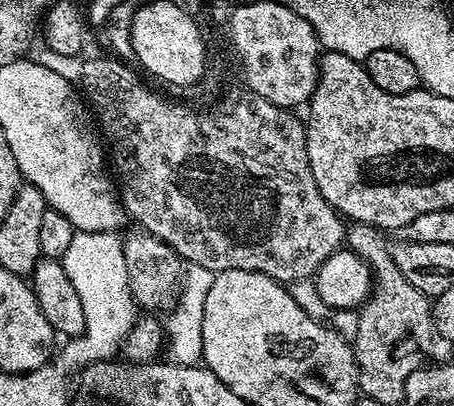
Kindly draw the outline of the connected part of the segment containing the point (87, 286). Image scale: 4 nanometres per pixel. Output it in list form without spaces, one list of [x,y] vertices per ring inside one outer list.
[[[77,230],[71,239],[71,246],[60,259],[67,270],[67,278],[71,278],[75,291],[79,293],[79,302],[83,302],[85,331],[72,341],[73,352],[81,362],[113,360],[113,352],[117,354],[122,351],[122,345],[139,316],[138,305],[129,292],[122,241],[117,232]]]

